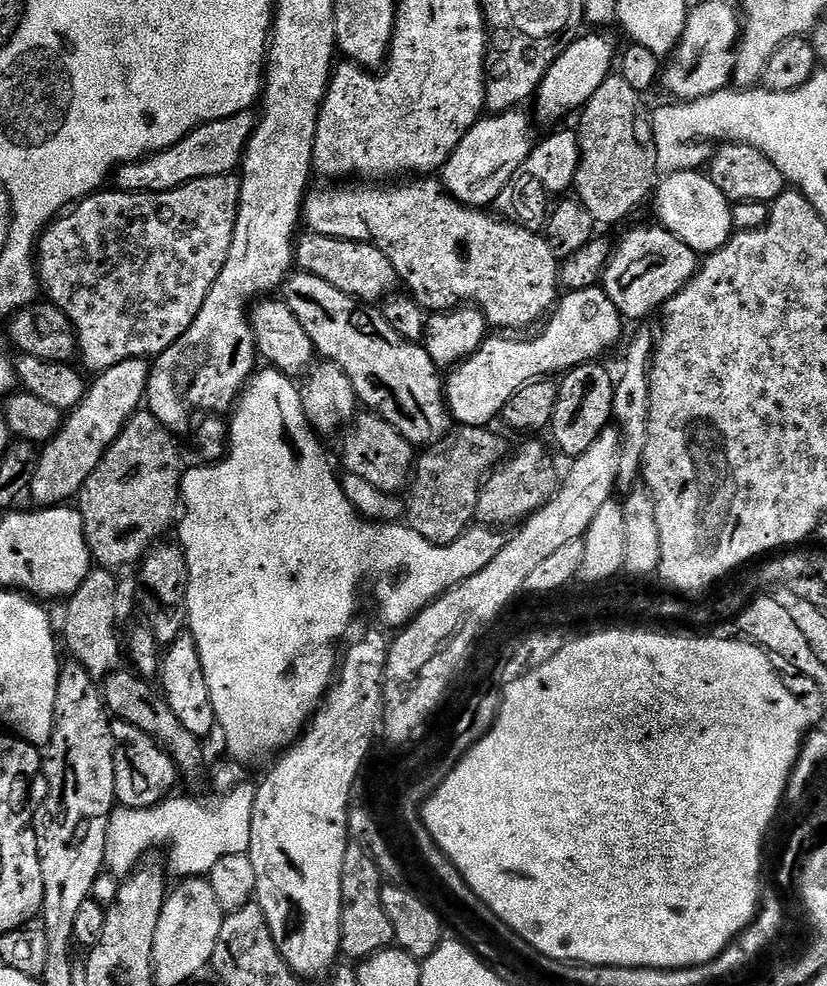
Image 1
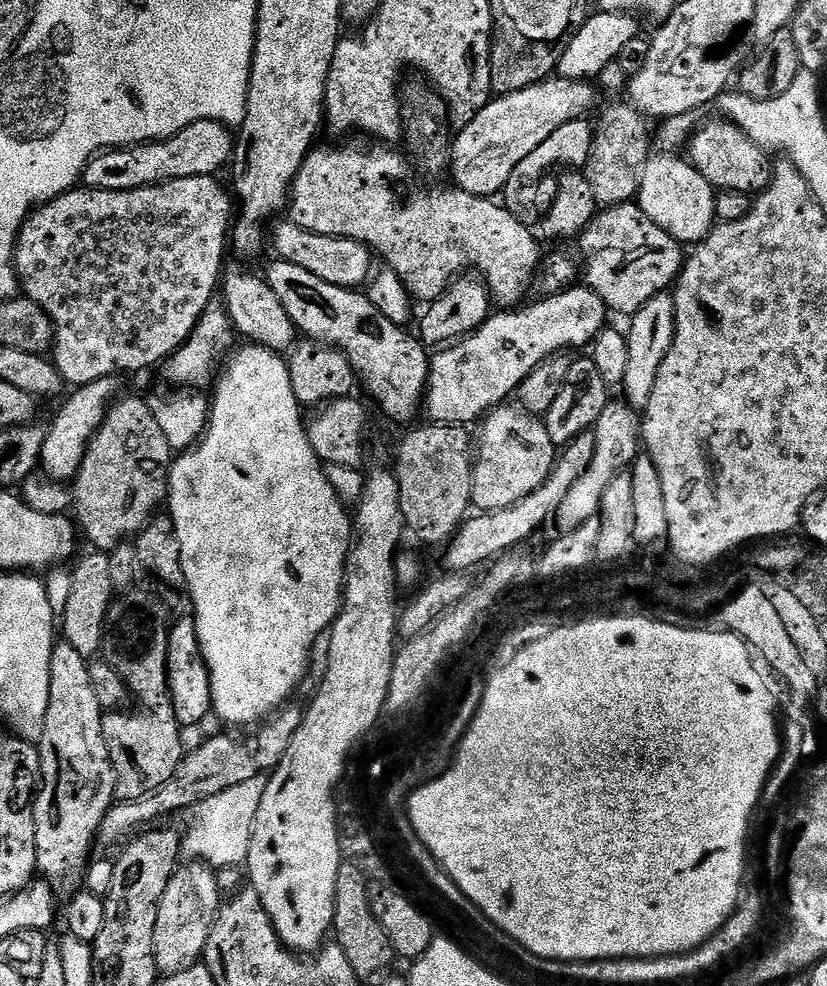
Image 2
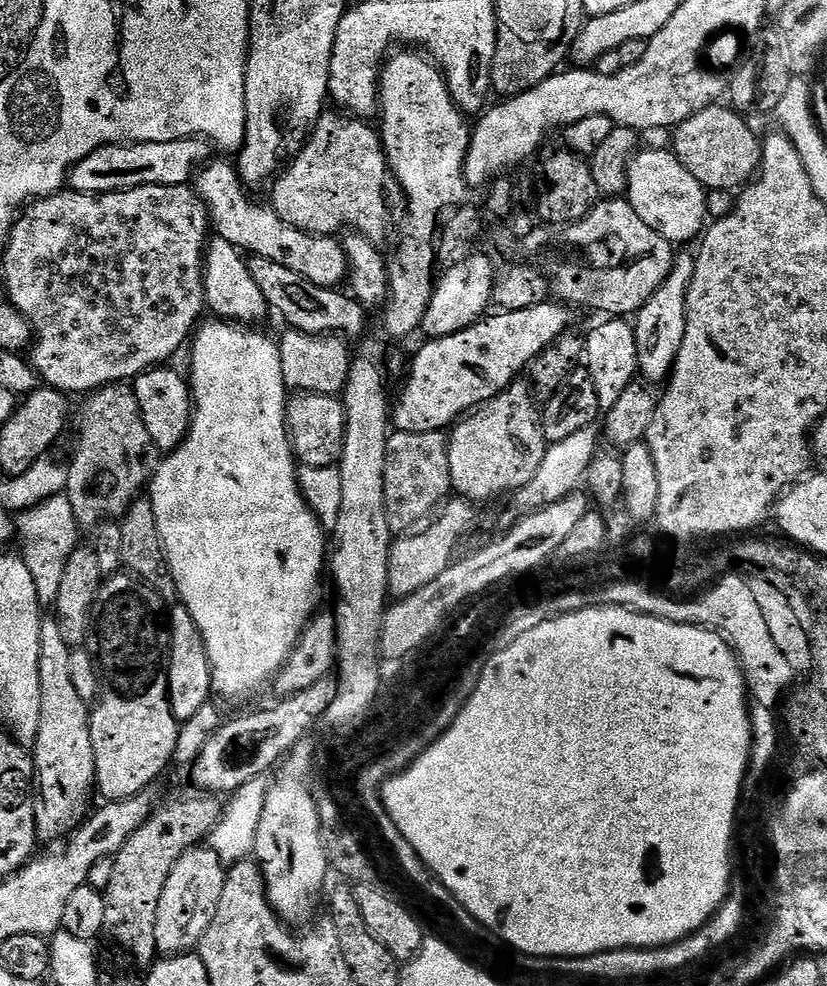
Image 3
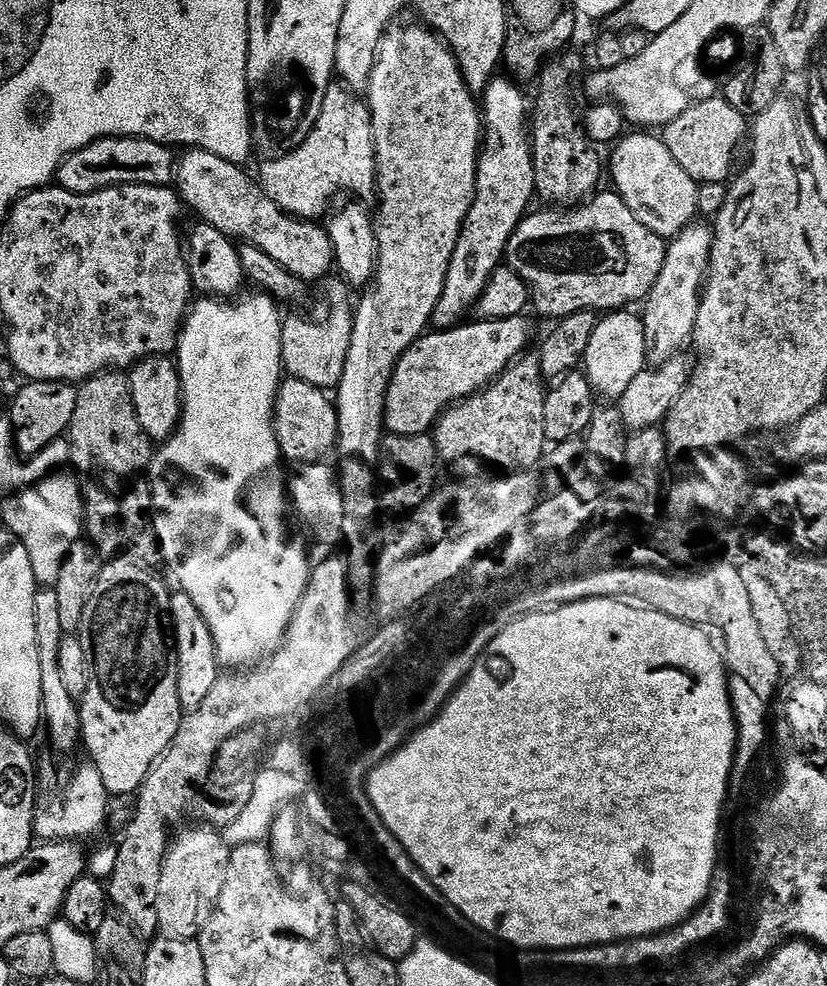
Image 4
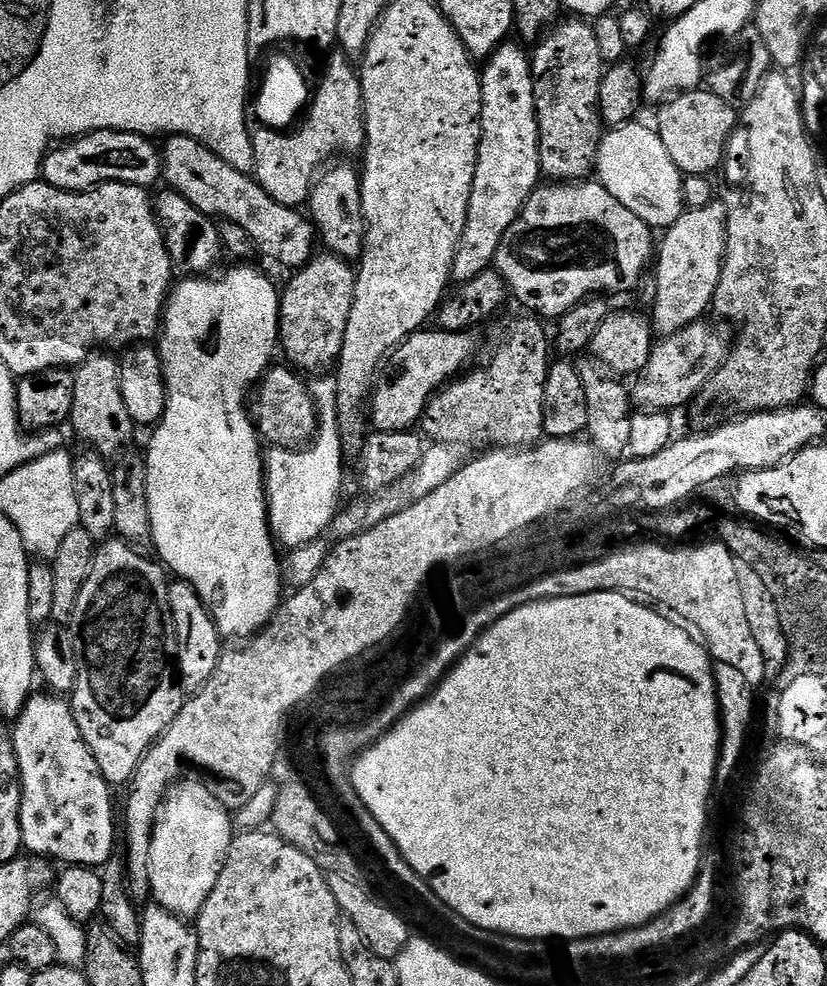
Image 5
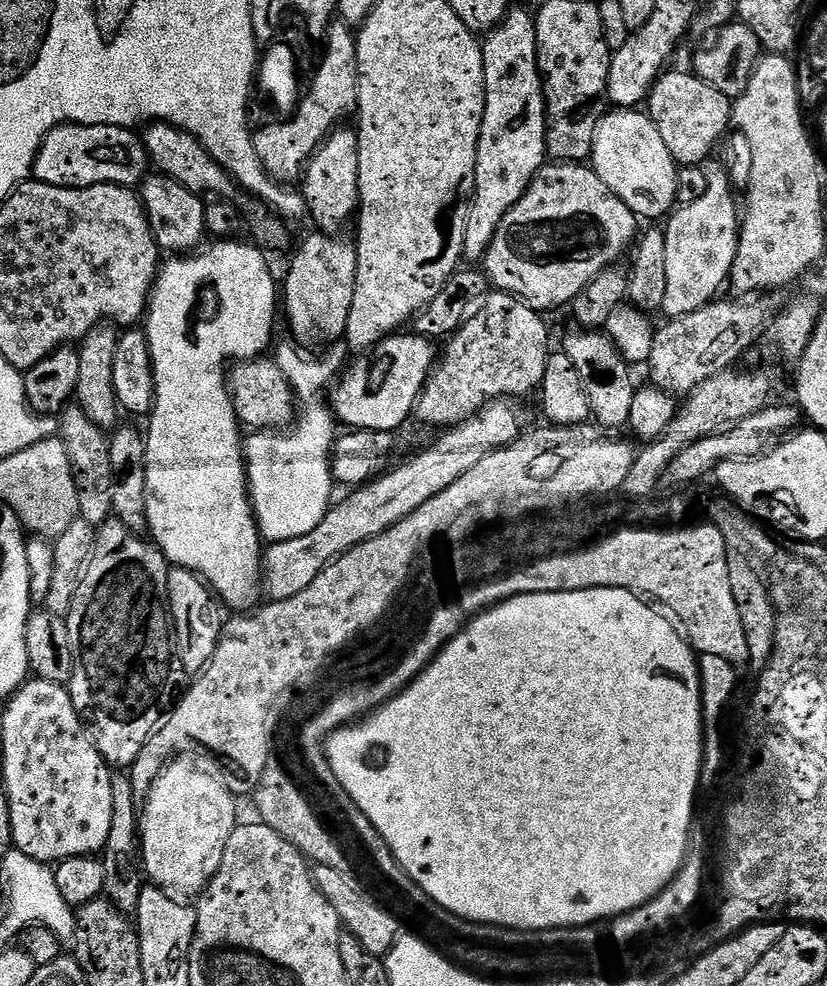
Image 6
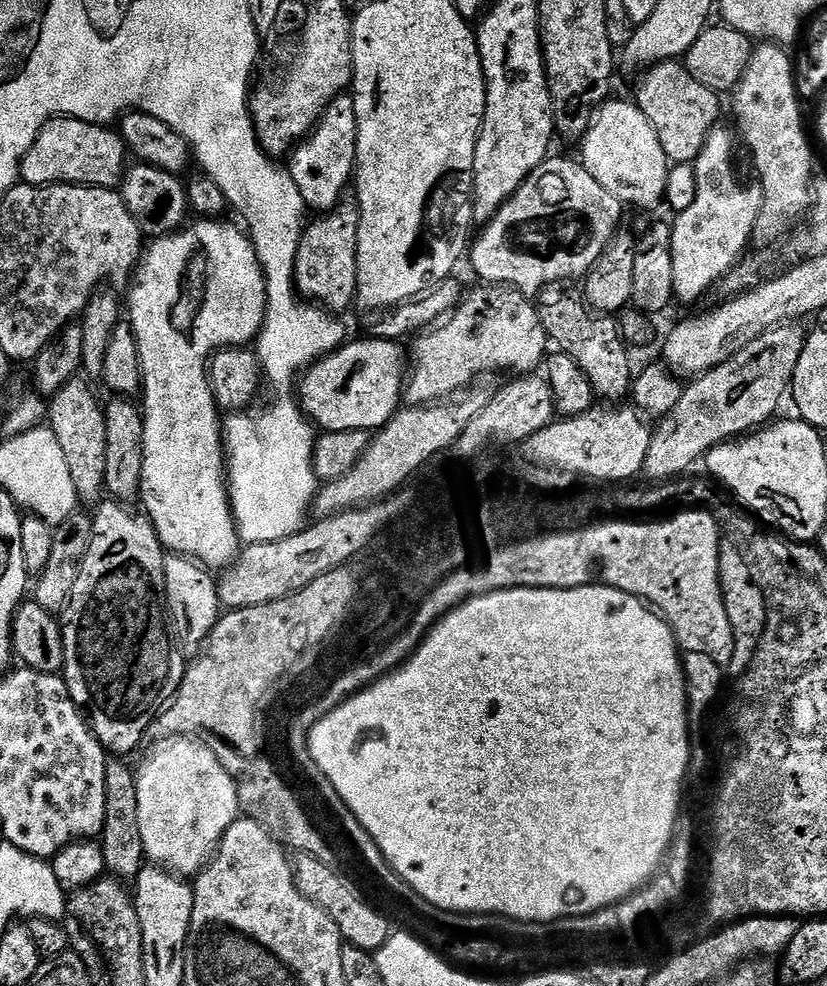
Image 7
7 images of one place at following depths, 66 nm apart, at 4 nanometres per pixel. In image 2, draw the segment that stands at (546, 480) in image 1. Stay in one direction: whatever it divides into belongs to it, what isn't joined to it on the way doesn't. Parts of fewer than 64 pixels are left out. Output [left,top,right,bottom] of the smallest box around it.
[472,402,558,512]

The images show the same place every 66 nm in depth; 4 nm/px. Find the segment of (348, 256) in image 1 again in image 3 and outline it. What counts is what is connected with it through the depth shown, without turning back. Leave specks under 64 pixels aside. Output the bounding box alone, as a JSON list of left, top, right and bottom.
[194,159,348,288]

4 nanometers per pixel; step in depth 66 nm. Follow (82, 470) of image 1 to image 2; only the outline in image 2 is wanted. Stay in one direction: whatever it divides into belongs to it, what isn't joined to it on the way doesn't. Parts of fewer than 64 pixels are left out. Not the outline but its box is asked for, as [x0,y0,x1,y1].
[40,376,122,482]

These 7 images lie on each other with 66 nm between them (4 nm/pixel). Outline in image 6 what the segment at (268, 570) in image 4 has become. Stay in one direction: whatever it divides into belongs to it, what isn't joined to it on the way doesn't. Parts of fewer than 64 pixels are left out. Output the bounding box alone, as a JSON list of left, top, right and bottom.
[142,238,278,610]

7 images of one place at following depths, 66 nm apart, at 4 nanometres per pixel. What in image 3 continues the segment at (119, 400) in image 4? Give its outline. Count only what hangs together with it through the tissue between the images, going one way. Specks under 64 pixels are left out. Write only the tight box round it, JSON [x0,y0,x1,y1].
[67,382,158,525]

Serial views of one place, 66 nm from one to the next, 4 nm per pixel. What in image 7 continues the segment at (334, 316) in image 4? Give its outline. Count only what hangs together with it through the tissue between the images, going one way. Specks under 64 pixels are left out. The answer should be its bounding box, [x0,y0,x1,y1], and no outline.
[294,198,360,314]

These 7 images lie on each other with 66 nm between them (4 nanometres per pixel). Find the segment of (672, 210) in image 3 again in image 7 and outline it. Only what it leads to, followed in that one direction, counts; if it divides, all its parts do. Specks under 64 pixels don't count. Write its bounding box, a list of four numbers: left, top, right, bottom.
[582,98,670,208]

